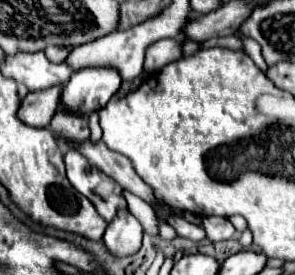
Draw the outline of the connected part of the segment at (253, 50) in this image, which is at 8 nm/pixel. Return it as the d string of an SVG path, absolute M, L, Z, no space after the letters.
M244 38L243 46L245 53L255 62L255 64L263 71L266 72L268 65L262 57L261 46L252 38Z

